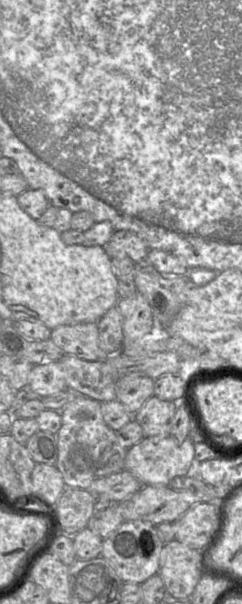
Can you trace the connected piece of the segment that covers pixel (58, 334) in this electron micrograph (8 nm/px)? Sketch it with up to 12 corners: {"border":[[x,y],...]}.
{"border":[[98,323],[59,326],[51,339],[67,355],[109,357]]}

